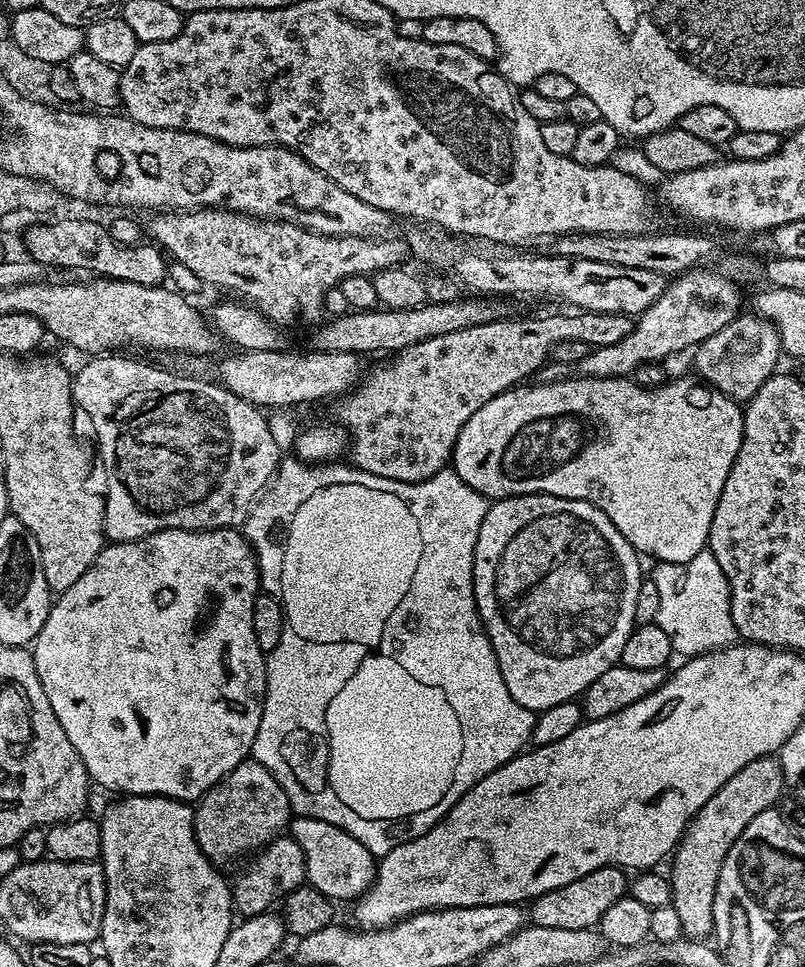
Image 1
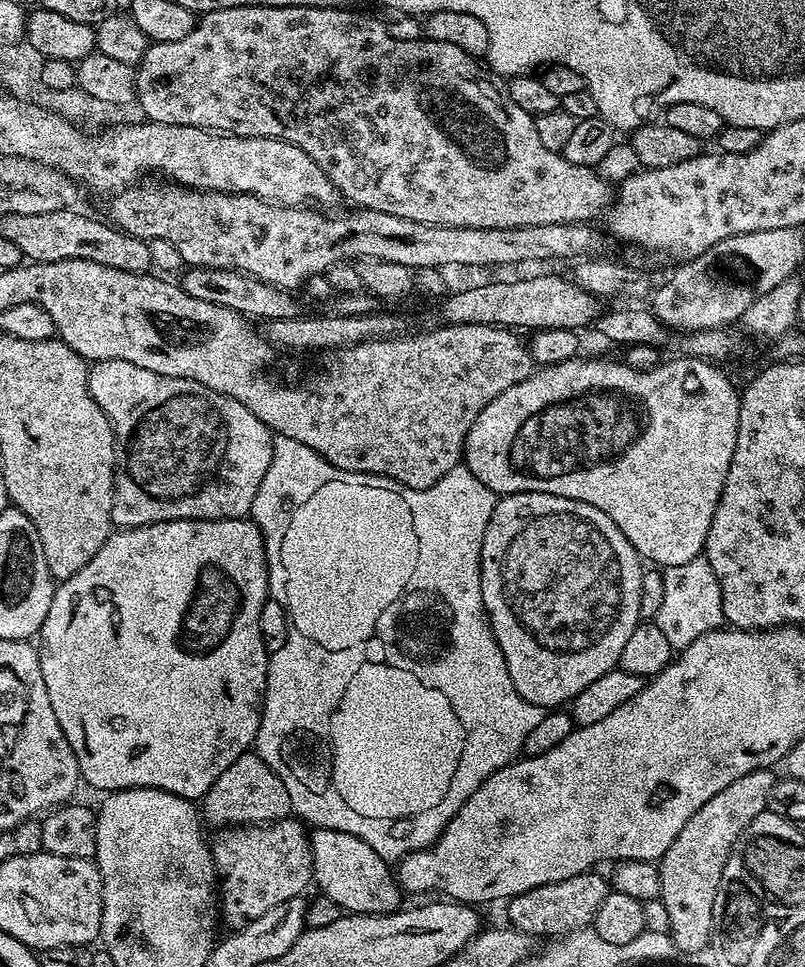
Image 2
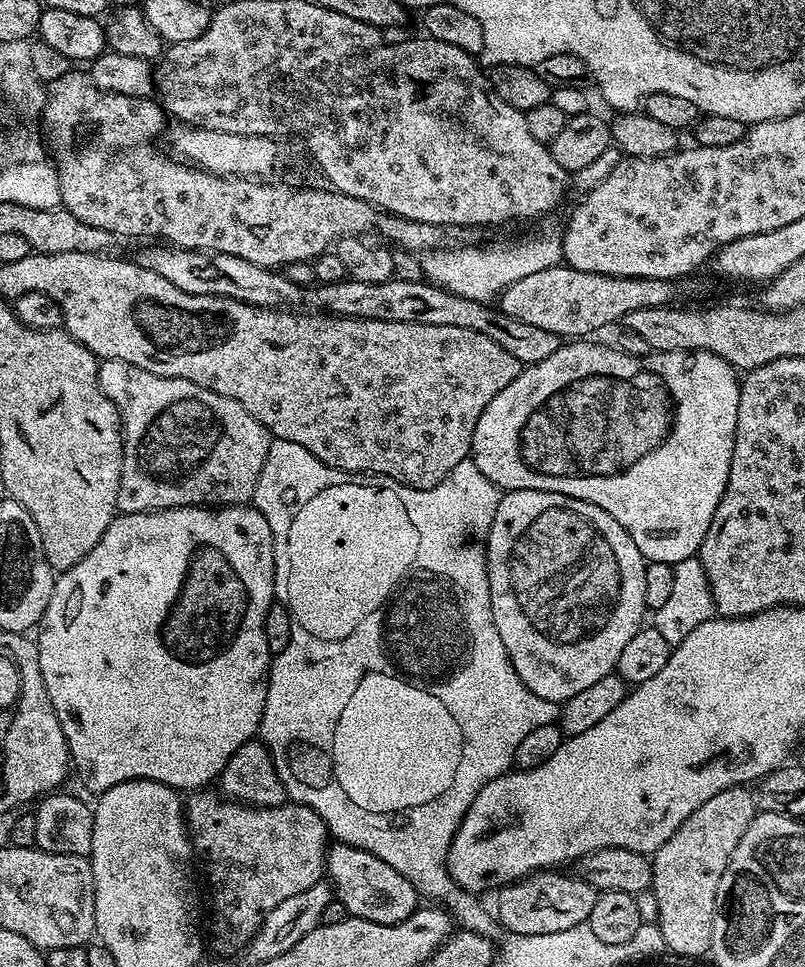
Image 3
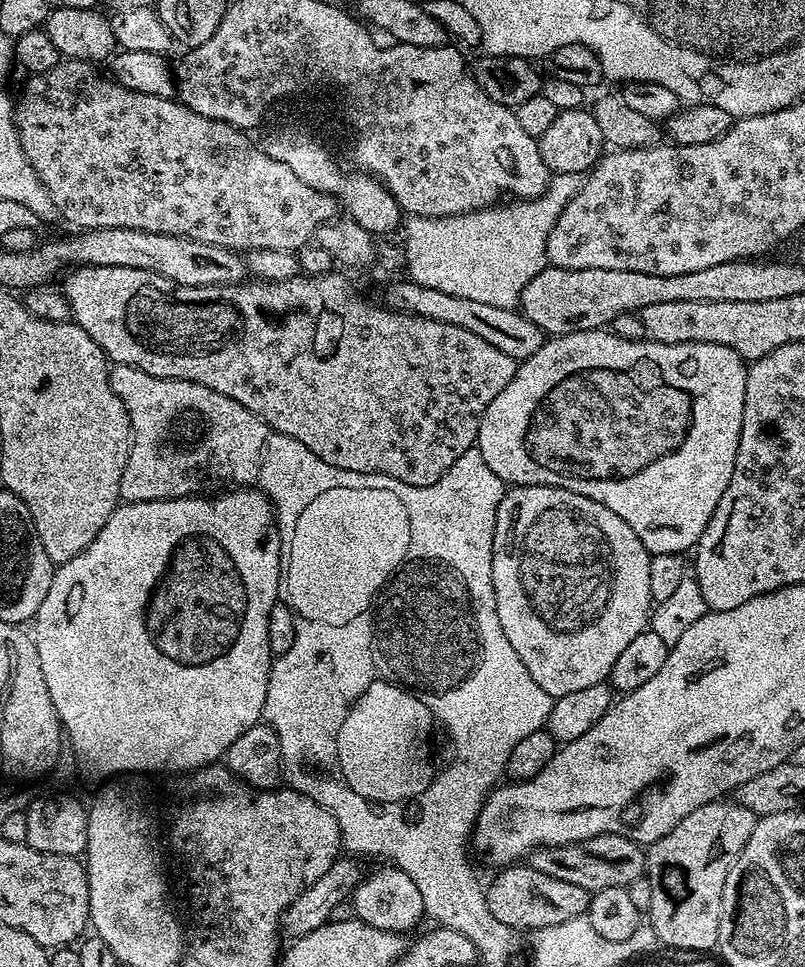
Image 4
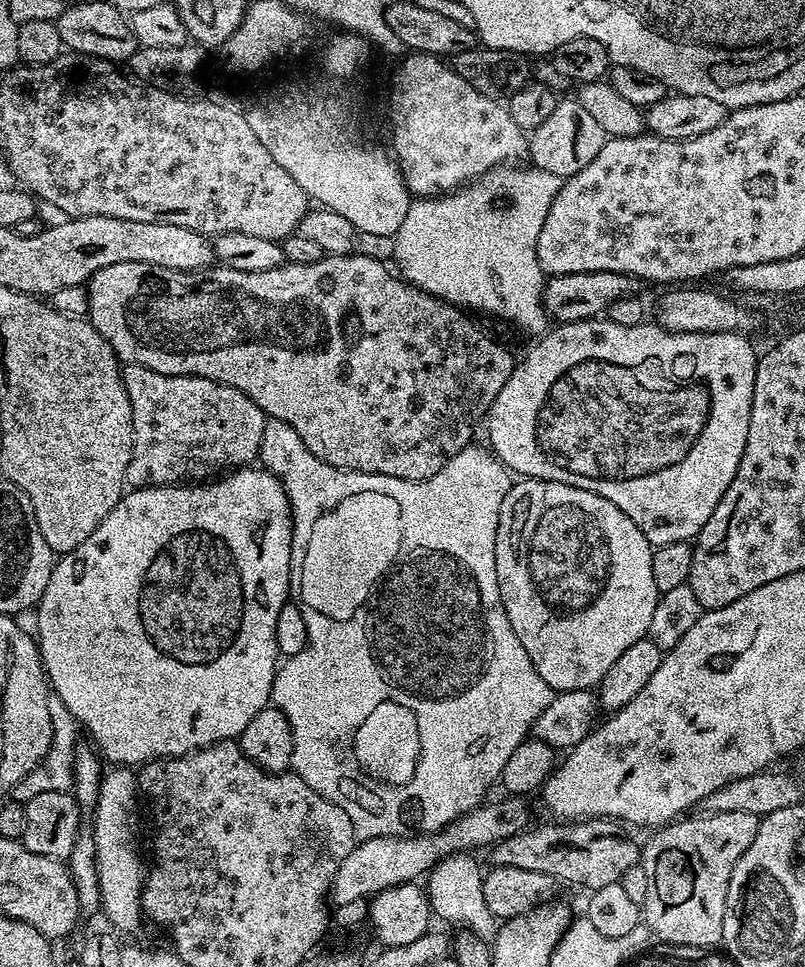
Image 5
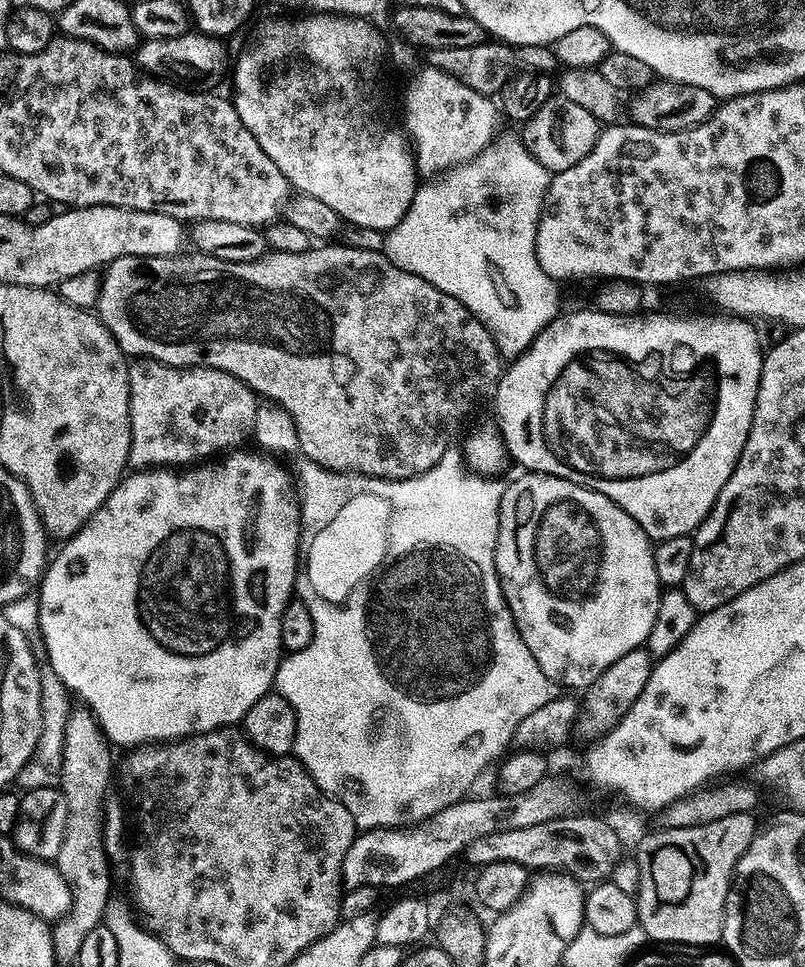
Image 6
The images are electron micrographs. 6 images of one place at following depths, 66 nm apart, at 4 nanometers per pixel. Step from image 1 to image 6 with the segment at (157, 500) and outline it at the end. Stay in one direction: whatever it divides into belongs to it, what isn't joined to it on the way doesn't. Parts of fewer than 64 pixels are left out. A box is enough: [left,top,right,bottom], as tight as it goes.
[128,358,258,470]

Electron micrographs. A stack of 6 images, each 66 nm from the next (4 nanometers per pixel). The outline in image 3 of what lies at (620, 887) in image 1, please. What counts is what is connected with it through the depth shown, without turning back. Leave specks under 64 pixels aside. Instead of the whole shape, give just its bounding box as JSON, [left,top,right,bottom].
[494,870,598,936]

